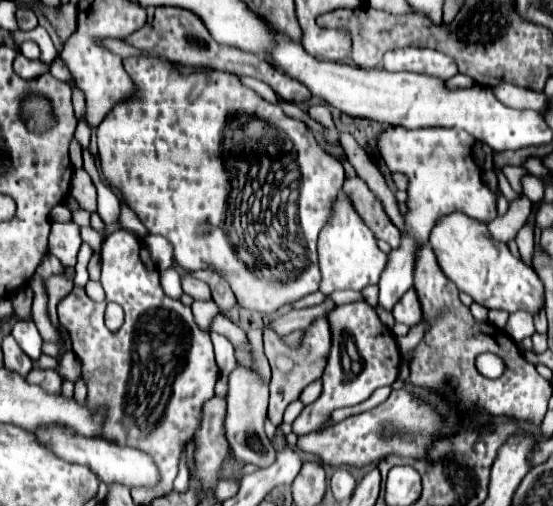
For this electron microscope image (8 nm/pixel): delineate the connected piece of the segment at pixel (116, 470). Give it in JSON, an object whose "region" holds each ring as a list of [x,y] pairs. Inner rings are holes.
{"region":[[[34,432],[34,434],[42,444],[48,444],[48,448],[52,448],[52,452],[56,452],[56,456],[60,456],[62,460],[68,460],[68,462],[88,466],[108,486],[118,482],[132,490],[132,488],[154,488],[160,482],[160,472],[152,460],[152,456],[148,456],[142,450],[136,450],[130,446],[126,448],[126,446],[120,446],[120,444],[108,442],[108,440],[68,436],[68,432]]]}

